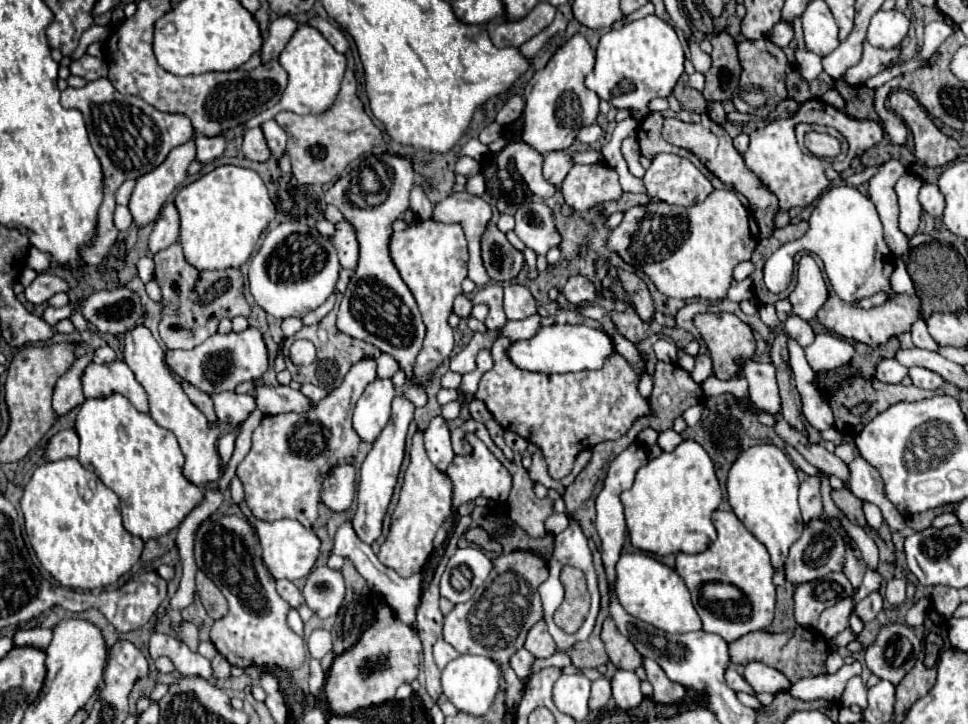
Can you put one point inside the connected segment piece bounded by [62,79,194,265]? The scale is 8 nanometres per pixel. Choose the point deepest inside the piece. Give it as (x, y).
(130, 138)

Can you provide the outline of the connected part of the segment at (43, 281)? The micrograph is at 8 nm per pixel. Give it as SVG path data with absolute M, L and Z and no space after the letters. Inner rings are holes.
M40 273L30 287L26 287L24 295L30 303L34 305L40 305L40 303L46 303L54 293L60 293L60 291L70 291L70 283L64 281L62 277L58 275L52 275L52 273Z

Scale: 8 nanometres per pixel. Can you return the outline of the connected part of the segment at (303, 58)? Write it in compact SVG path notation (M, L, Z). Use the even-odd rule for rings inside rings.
M300 25L298 31L288 41L288 45L284 47L284 51L280 53L280 65L288 73L288 85L286 85L278 105L258 113L258 117L250 119L246 127L262 125L264 121L274 119L274 115L280 113L280 111L292 111L292 113L298 113L298 115L326 113L326 109L330 109L330 105L334 103L334 99L340 91L340 81L342 81L344 71L346 71L346 57L342 53L338 53L320 35L318 29L314 29L310 25Z

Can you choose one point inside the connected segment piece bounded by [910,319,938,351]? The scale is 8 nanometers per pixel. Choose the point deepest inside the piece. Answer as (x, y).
(920, 338)

